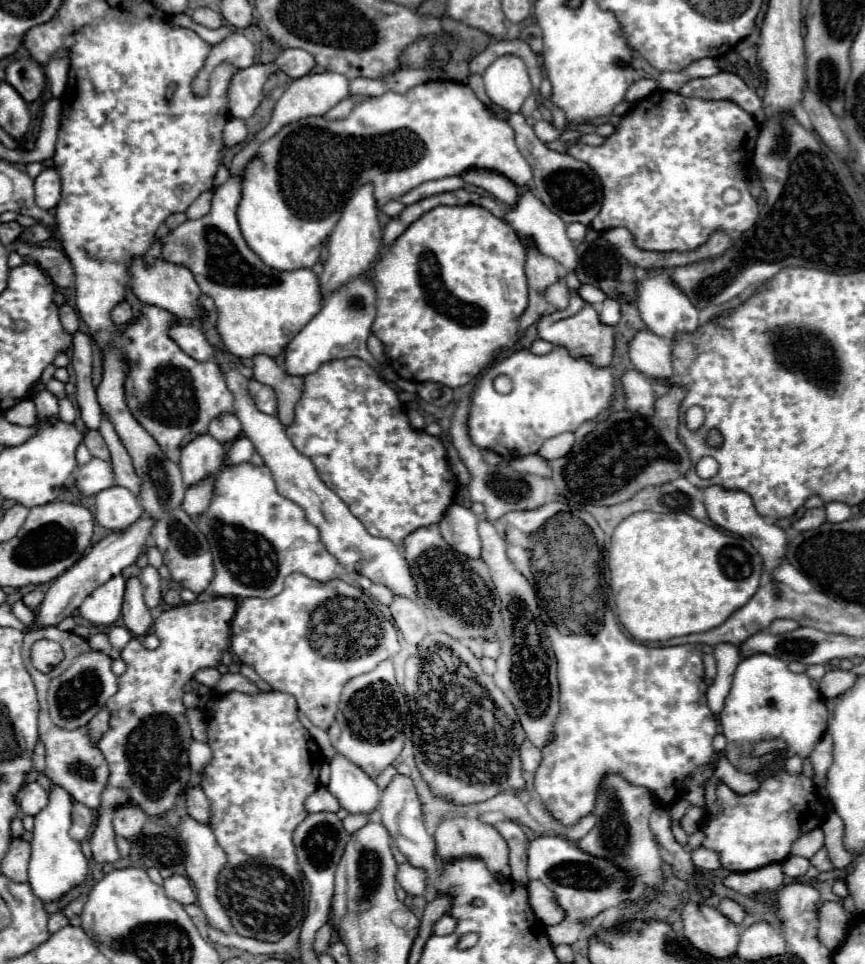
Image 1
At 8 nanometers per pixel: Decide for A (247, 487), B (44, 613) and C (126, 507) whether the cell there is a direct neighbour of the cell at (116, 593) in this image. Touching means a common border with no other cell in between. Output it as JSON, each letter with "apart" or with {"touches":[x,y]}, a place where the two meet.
{"A":"apart","B":{"touches":[97,587]},"C":"apart"}

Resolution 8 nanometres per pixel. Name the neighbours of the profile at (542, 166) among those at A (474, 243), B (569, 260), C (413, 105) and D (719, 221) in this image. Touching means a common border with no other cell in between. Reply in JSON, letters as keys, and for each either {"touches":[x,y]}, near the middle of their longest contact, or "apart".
{"A":"apart","B":{"touches":[548,208]},"C":{"touches":[518,148]},"D":{"touches":[597,178]}}

